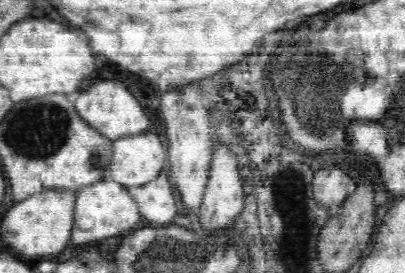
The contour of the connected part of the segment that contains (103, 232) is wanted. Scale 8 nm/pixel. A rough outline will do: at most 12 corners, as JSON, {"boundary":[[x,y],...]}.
{"boundary":[[107,179],[76,192],[75,251],[133,231],[127,188]]}

